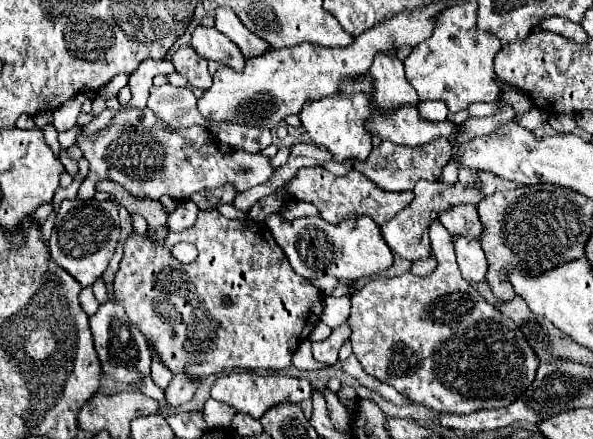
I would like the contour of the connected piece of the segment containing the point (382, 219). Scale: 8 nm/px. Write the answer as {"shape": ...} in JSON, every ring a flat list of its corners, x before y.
{"shape":[[302,168,288,182,288,192,298,200,312,202,314,206,318,206,320,216,330,224,340,224,342,220,362,214,374,218,378,224,386,224,414,198,412,192,386,192,382,188,376,188,376,184,370,184,370,180,366,180,366,176,362,176,358,170,350,170,346,176,338,178,324,168]]}

